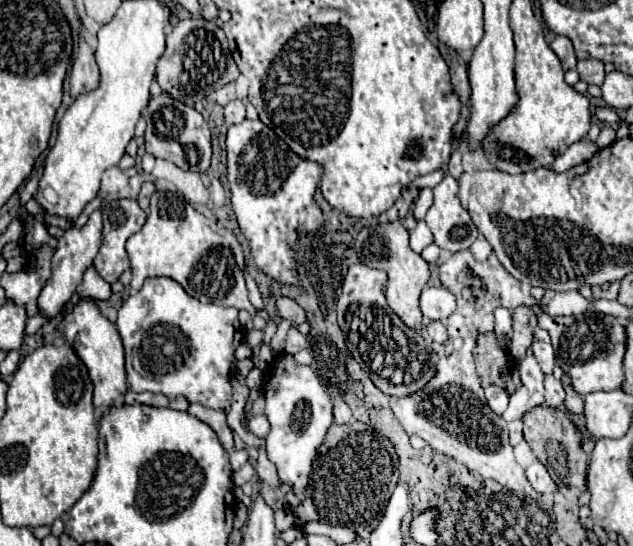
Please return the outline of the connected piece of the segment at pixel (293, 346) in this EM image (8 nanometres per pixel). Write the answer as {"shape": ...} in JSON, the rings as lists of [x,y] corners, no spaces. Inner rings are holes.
{"shape":[[[293,326],[289,330],[289,336],[287,336],[287,346],[285,346],[285,352],[289,354],[297,354],[299,350],[303,350],[307,346],[307,338]]]}

